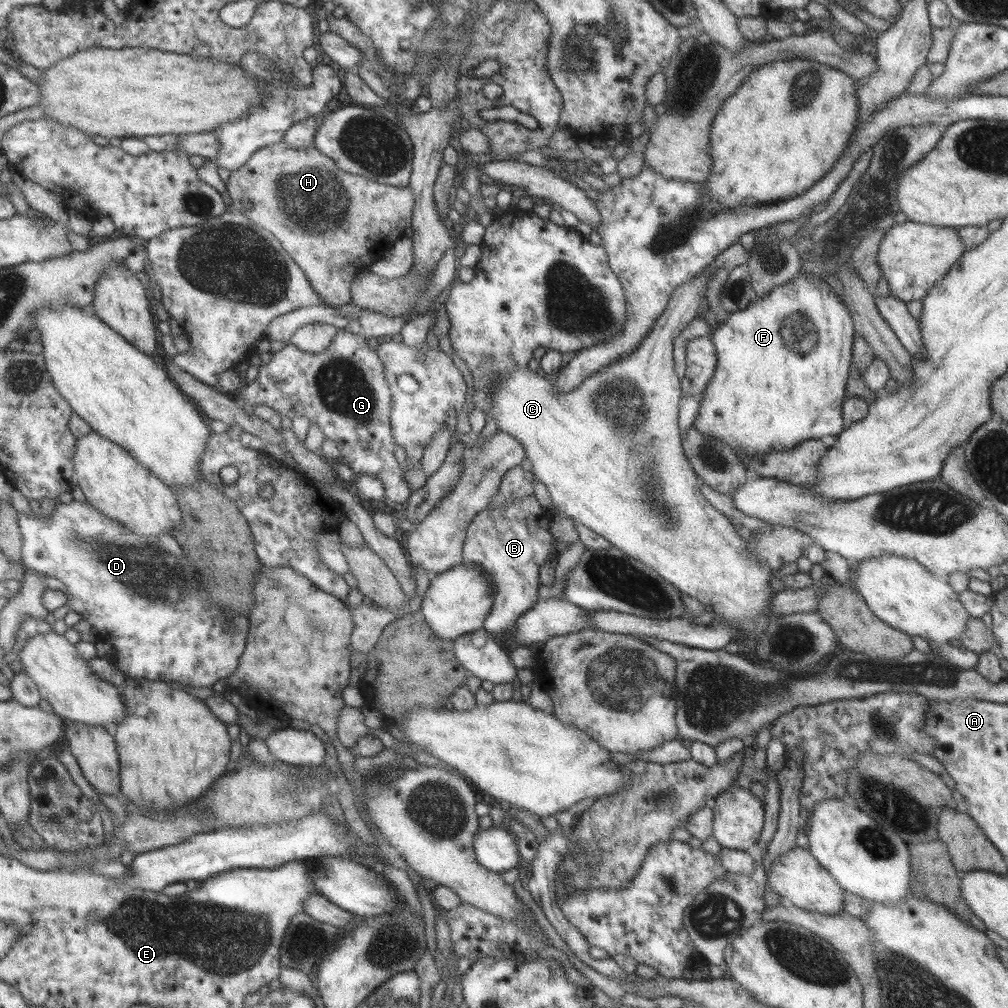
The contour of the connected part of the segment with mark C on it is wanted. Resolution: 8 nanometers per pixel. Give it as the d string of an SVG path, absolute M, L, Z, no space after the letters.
M703 269L697 276L693 276L691 280L685 281L681 286L677 286L677 290L671 292L669 302L665 306L665 310L659 313L653 328L647 333L643 342L629 355L613 363L609 367L597 370L597 372L585 377L579 386L573 390L558 392L552 384L544 377L542 373L536 371L533 373L526 367L523 370L516 368L510 370L502 376L498 376L492 382L492 390L489 392L491 398L491 416L497 423L501 432L509 434L516 441L520 442L525 456L531 463L531 471L535 473L536 479L545 485L550 494L552 506L557 508L561 513L566 514L570 519L576 520L579 524L583 524L591 529L595 534L602 536L613 547L623 551L627 556L636 558L639 562L650 566L657 574L660 574L667 582L670 582L683 594L695 598L697 602L701 602L703 606L709 606L711 613L716 617L718 622L738 622L739 634L747 634L747 636L761 636L762 632L768 626L766 608L768 608L769 599L772 597L769 580L772 578L772 570L760 561L749 549L747 542L737 534L735 527L726 516L723 516L717 509L711 506L700 493L699 485L701 479L694 473L690 463L685 458L681 436L678 429L678 405L681 397L680 380L673 371L673 361L671 358L671 346L673 340L680 332L695 318L695 314L699 312L699 305L703 299L703 291L706 291L707 282L711 281L712 274Z

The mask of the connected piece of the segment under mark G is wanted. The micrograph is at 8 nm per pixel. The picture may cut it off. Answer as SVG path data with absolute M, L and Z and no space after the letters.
M344 329L337 330L329 346L319 354L303 352L286 343L281 350L274 352L265 365L257 369L257 376L251 382L244 382L232 397L243 404L263 405L275 410L281 418L304 416L310 424L316 424L324 438L329 438L336 444L339 460L346 463L357 474L376 476L383 485L384 498L396 503L398 509L405 506L411 493L404 479L403 466L393 457L396 444L392 439L390 427L390 388L385 380L384 366L376 350L369 350L367 340L361 334L351 334Z

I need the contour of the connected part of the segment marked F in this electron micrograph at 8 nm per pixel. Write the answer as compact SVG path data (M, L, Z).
M801 270L793 281L771 289L759 299L754 299L747 308L737 312L728 313L727 320L710 334L710 340L714 347L716 363L711 378L706 382L703 398L699 402L697 414L694 418L693 428L701 434L711 438L722 440L738 456L754 456L754 454L767 454L768 452L779 452L789 450L797 446L801 441L811 438L820 439L821 436L837 435L843 430L842 405L845 401L845 382L851 366L850 354L853 346L853 321L849 316L847 307L843 304L842 298L837 296L824 281L815 277L805 277Z

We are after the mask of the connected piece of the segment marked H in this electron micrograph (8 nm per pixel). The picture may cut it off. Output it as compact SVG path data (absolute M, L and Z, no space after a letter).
M282 140L256 150L241 166L237 167L237 170L232 170L226 181L226 192L231 199L229 209L239 211L253 224L257 224L270 232L280 242L282 249L289 255L289 258L301 268L305 278L309 281L311 290L321 298L322 304L333 308L341 307L351 300L350 285L354 275L369 268L375 260L383 258L392 248L392 244L408 233L415 204L409 186L387 186L380 182L373 182L361 176L346 173L344 170L339 170L328 156L321 154L312 144L305 148L289 148Z

